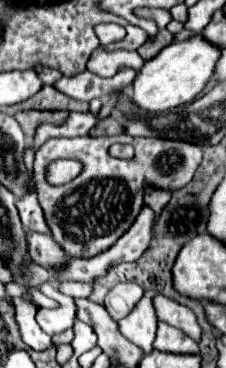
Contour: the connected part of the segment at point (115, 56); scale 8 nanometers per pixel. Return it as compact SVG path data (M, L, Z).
M98 48L98 52L94 52L88 60L88 70L92 74L108 78L108 76L114 76L118 72L118 68L122 68L122 66L140 70L142 64L144 64L144 60L138 56L138 52L130 52L130 50L106 52L104 48Z

